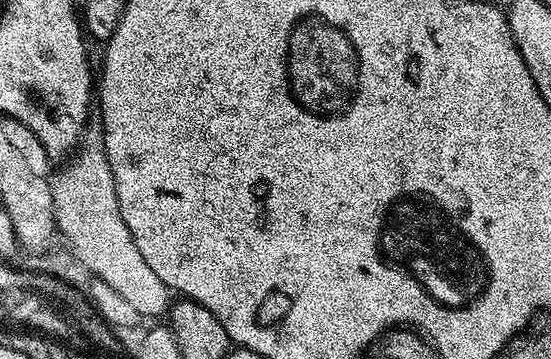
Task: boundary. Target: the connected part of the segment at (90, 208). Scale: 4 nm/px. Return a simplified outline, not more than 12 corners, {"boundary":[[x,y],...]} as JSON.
{"boundary":[[90,136],[51,177],[55,227],[141,318],[173,293],[149,270]]}

